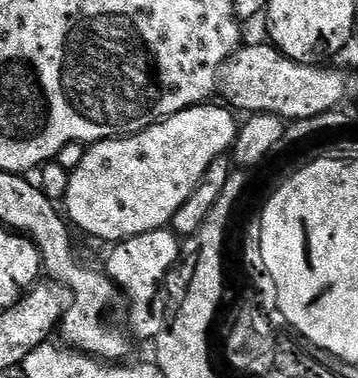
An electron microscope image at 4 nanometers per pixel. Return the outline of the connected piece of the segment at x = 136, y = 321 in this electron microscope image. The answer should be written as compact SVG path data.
M163 227L117 242L111 248L114 250L111 251L106 265L104 264L104 272L118 286L128 302L128 321L135 338L157 339L160 331L168 324L166 305L158 296L162 293L162 284L165 283L170 268L178 261L178 241L179 234Z

